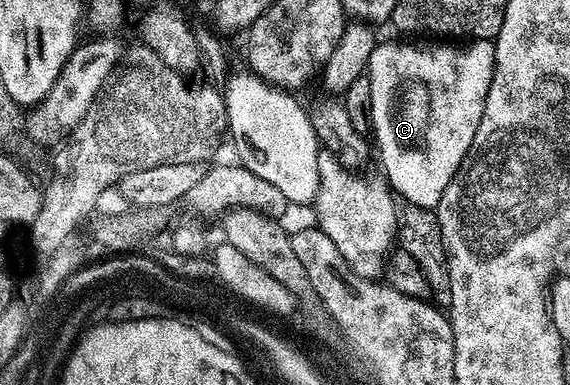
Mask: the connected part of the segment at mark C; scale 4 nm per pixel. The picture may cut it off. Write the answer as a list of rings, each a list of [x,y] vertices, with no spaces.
[[[474,40],[465,50],[462,44],[413,46],[410,43],[413,41],[398,41],[402,42],[379,41],[370,57],[368,75],[372,86],[370,126],[374,130],[373,141],[376,152],[378,148],[378,158],[382,161],[381,173],[391,191],[403,203],[434,208],[444,188],[457,179],[462,161],[473,145],[476,128],[480,128],[485,98],[494,75],[494,44],[490,40]]]

